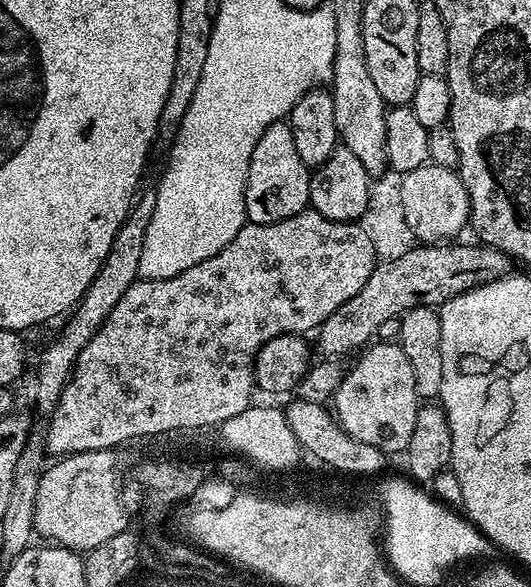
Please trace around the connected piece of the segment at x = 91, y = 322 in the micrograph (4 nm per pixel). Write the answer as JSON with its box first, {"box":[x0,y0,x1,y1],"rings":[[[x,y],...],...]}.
{"box":[36,194,154,414],"rings":[[[144,194],[137,195],[118,234],[114,234],[114,246],[110,246],[106,262],[102,262],[94,282],[90,282],[84,297],[63,321],[64,333],[52,341],[48,349],[41,354],[40,365],[36,368],[36,404],[40,408],[45,408],[45,413],[51,414],[56,409],[62,398],[62,390],[72,377],[72,368],[78,362],[78,354],[82,354],[86,342],[90,342],[90,338],[98,332],[102,322],[106,322],[106,318],[110,316],[110,310],[114,310],[122,294],[126,294],[126,290],[130,290],[130,286],[138,278],[138,258],[142,256],[142,238],[146,236],[146,226],[150,226],[150,214],[154,214],[154,199],[146,198]]]}

